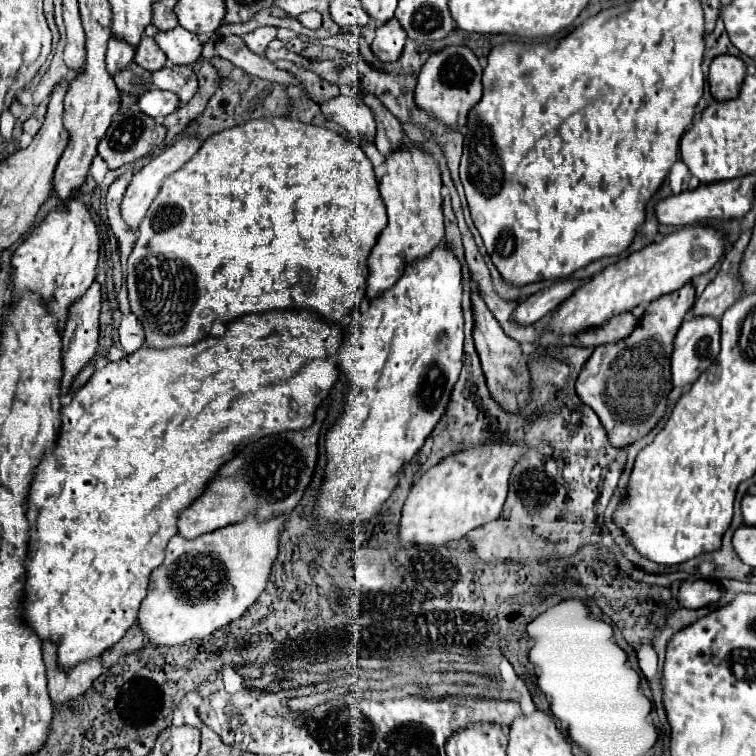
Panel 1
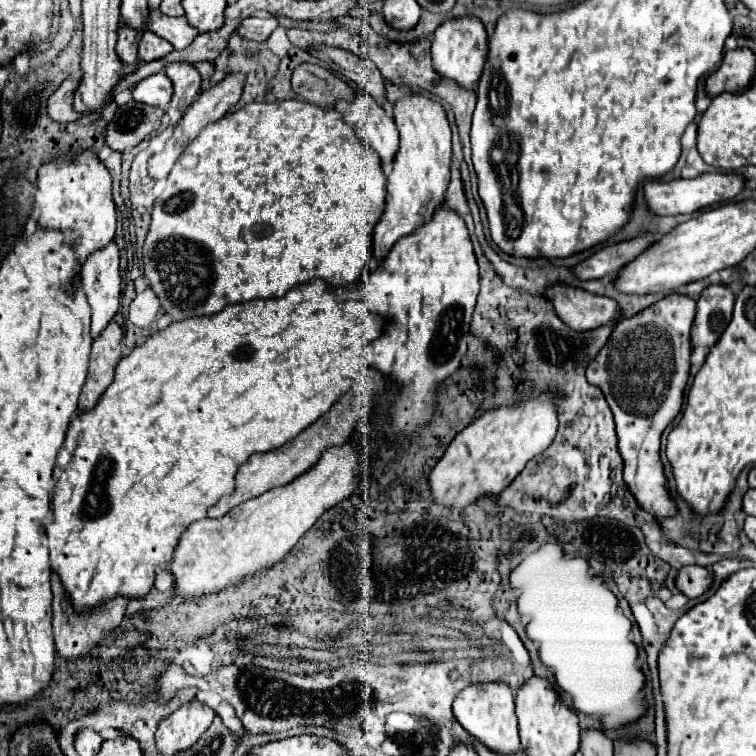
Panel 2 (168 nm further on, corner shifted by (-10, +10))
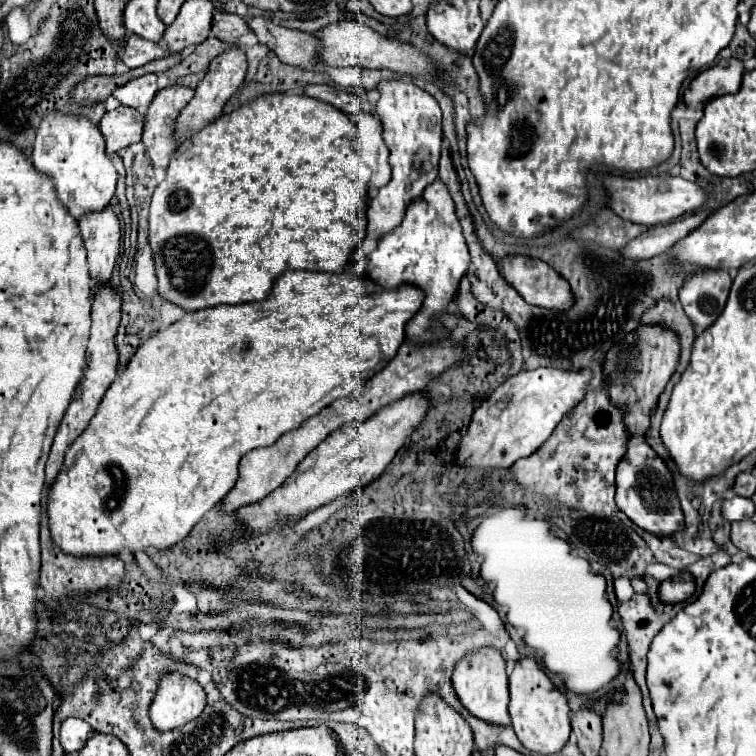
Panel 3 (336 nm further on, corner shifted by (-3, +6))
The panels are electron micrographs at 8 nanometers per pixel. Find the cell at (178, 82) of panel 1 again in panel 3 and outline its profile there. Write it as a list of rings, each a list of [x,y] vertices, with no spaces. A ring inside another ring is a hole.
[[[171,84],[157,92],[145,116],[143,144],[155,166],[167,168],[173,144],[173,124],[179,110],[193,98],[193,88]]]

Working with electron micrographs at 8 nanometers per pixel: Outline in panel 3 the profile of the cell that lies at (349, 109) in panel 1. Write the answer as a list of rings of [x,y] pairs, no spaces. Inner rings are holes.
[[[361,112],[357,120],[353,148],[365,160],[365,164],[373,170],[373,176],[383,176],[385,184],[391,178],[391,164],[389,164],[389,150],[383,140],[383,124],[377,114]]]

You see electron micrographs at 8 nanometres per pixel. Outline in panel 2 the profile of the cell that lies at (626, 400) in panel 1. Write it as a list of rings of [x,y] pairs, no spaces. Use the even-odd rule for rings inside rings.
[[[676,294],[632,318],[624,318],[586,370],[588,380],[602,388],[614,414],[618,448],[624,460],[624,482],[638,506],[658,518],[678,512],[660,460],[660,436],[682,406],[690,374],[690,328],[694,312],[696,302],[686,294]]]

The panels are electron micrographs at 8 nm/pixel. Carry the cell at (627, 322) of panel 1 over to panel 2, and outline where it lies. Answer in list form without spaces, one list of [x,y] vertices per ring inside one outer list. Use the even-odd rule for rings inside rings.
[[[554,284],[546,288],[546,298],[562,322],[574,330],[592,330],[618,318],[618,304],[612,298],[590,294],[582,288]]]

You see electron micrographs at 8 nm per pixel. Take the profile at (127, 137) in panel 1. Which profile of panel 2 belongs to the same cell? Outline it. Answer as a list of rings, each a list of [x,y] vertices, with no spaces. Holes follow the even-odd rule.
[[[130,102],[118,106],[112,122],[106,126],[106,144],[116,152],[134,148],[152,130],[160,126],[162,116],[164,116],[162,108],[148,106],[148,104]]]

